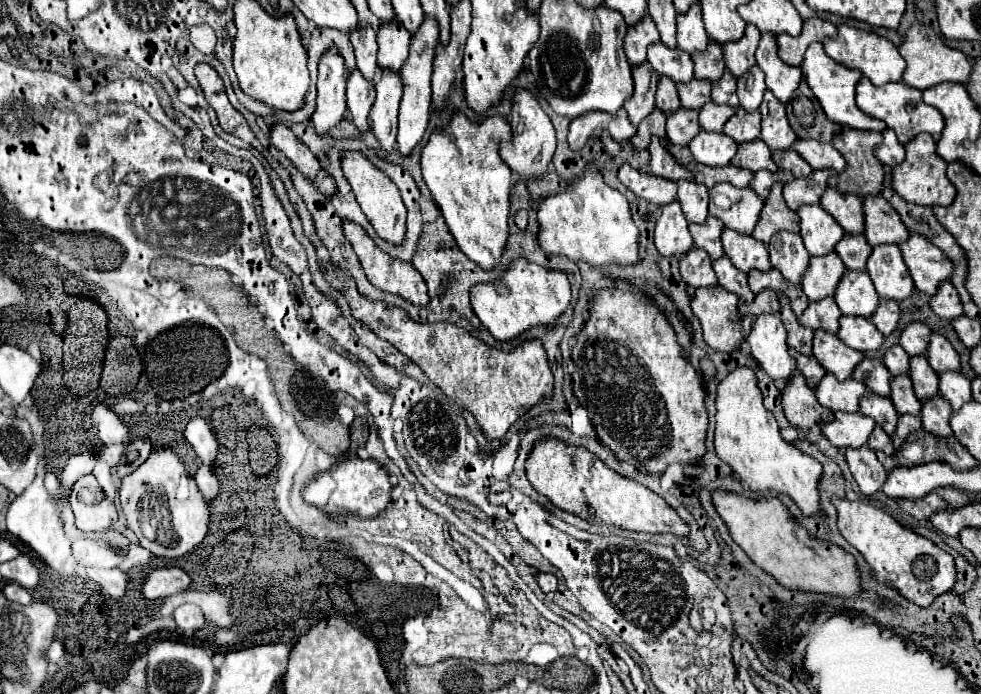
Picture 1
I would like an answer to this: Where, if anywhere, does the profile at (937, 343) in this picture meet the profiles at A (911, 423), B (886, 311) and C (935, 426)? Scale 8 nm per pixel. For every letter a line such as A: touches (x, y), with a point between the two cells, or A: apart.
A: apart
B: apart
C: apart

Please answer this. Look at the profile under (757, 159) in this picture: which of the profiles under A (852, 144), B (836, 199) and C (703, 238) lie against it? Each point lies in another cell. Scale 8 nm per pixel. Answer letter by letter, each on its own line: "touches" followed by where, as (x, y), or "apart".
A: apart
B: apart
C: apart

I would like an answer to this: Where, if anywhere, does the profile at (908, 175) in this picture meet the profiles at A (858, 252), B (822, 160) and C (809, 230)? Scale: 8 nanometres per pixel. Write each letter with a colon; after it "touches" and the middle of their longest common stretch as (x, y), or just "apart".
A: apart
B: apart
C: apart

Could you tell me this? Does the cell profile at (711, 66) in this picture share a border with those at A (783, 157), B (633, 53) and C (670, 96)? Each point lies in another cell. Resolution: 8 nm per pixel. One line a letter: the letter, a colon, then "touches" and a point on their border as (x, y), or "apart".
A: apart
B: apart
C: apart

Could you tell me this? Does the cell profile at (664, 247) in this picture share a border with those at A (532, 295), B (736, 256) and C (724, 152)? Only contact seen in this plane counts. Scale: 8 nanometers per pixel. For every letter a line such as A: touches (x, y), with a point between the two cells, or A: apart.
A: apart
B: apart
C: apart

